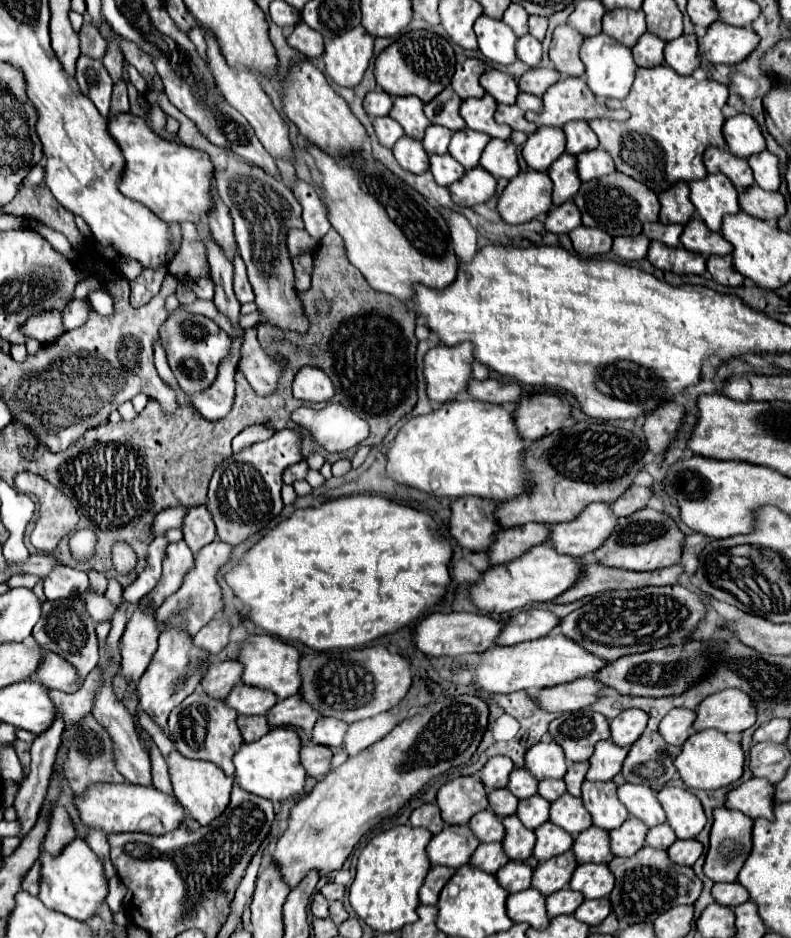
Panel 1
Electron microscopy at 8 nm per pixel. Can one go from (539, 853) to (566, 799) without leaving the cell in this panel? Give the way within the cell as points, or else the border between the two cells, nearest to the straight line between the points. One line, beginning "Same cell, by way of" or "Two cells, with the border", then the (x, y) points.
Two cells, with the border (549, 820), (553, 824), (559, 825), (562, 829), (565, 829), (565, 832), (570, 833), (570, 835), (572, 835), (572, 837), (574, 838)

